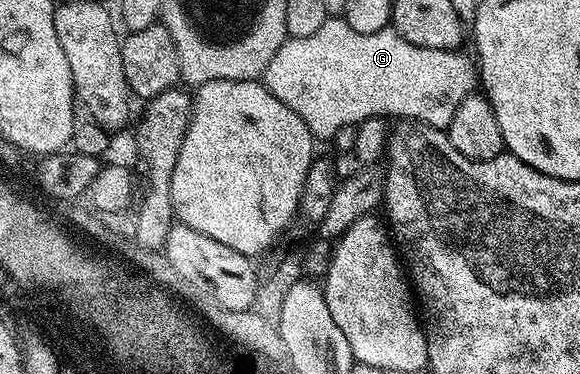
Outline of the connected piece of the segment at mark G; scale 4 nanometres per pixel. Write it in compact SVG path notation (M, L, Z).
M330 17L323 25L319 25L319 30L316 33L311 33L311 37L288 38L279 49L279 53L275 53L275 57L271 57L263 76L263 82L265 88L271 93L275 93L275 97L279 97L279 101L283 101L283 105L287 105L295 113L299 113L303 125L307 125L307 129L317 141L321 141L321 139L332 140L333 135L339 133L339 129L359 125L364 119L390 117L389 115L401 115L397 117L405 121L416 121L426 127L445 129L448 128L451 117L455 117L455 109L459 109L459 105L467 96L474 94L479 83L478 64L470 56L469 60L463 52L464 50L461 49L448 51L447 49L427 49L419 45L411 45L411 41L407 41L398 31L392 29L386 29L379 33L355 33L355 29L351 29L351 25L347 25L344 18Z

